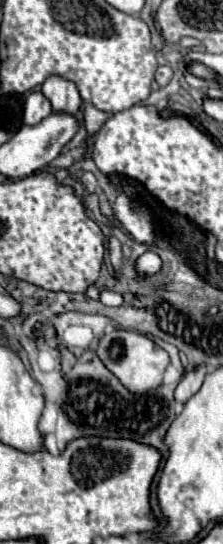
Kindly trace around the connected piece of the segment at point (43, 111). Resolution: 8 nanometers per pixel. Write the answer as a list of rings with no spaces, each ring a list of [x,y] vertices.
[[[29,92],[25,98],[25,110],[23,110],[23,122],[25,124],[37,124],[45,116],[51,114],[51,102],[47,102],[43,92]]]

